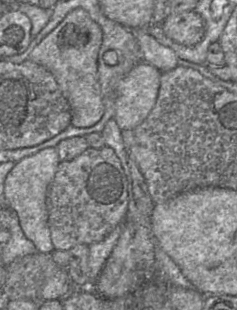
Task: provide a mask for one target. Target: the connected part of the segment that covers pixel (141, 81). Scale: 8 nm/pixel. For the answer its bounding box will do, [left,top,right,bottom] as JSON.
[114,61,161,131]

